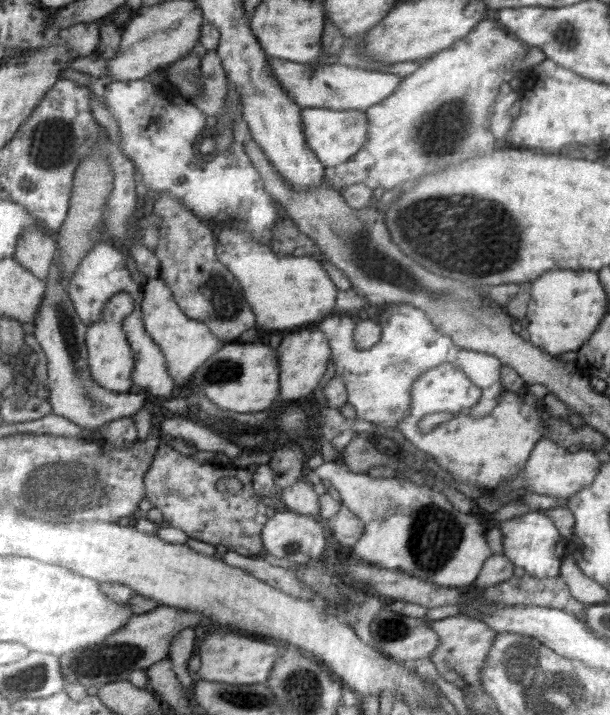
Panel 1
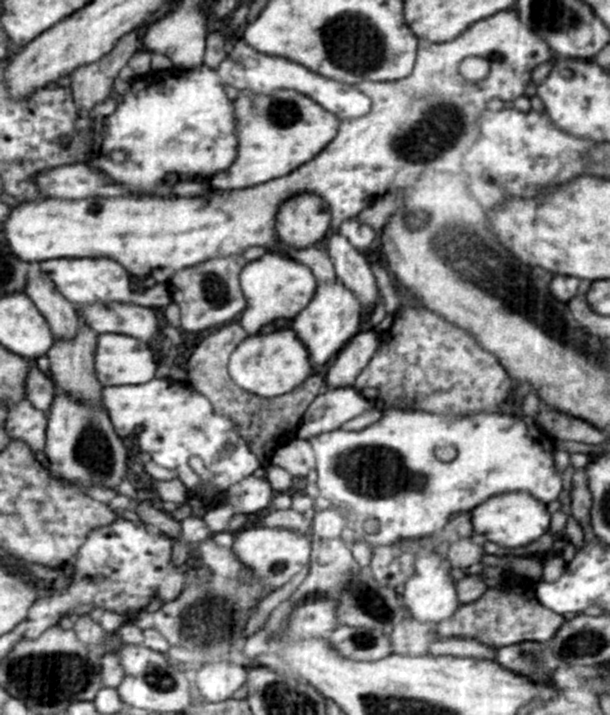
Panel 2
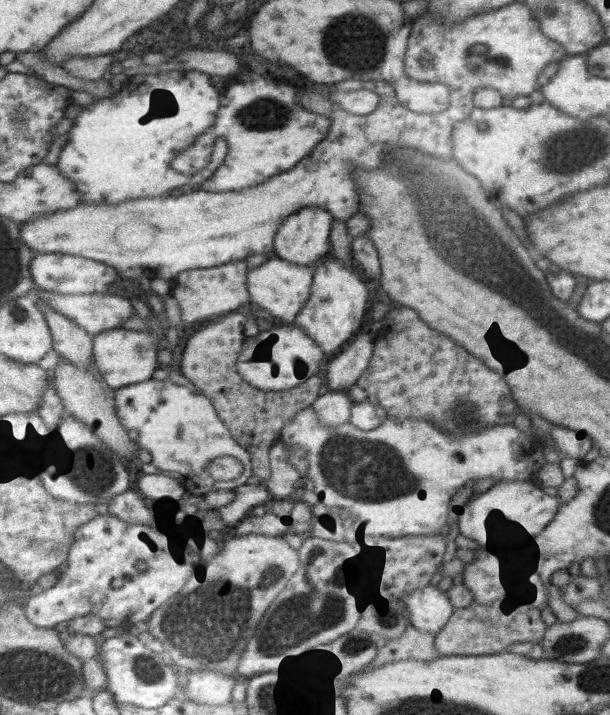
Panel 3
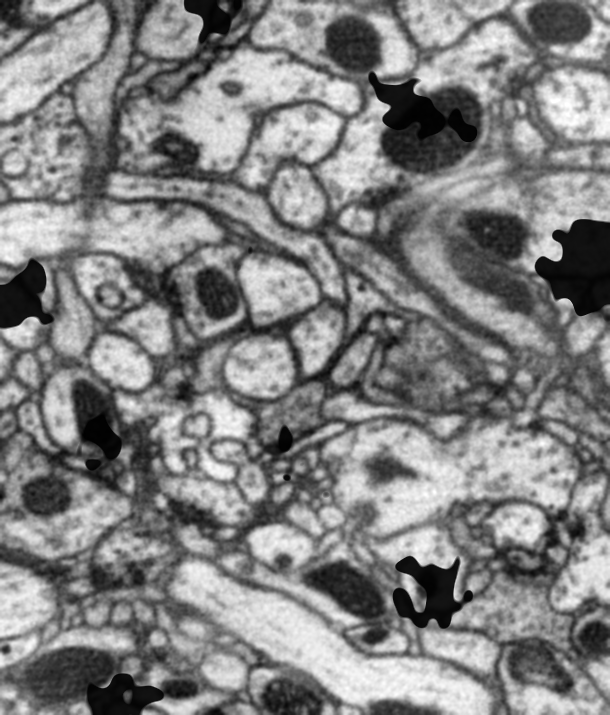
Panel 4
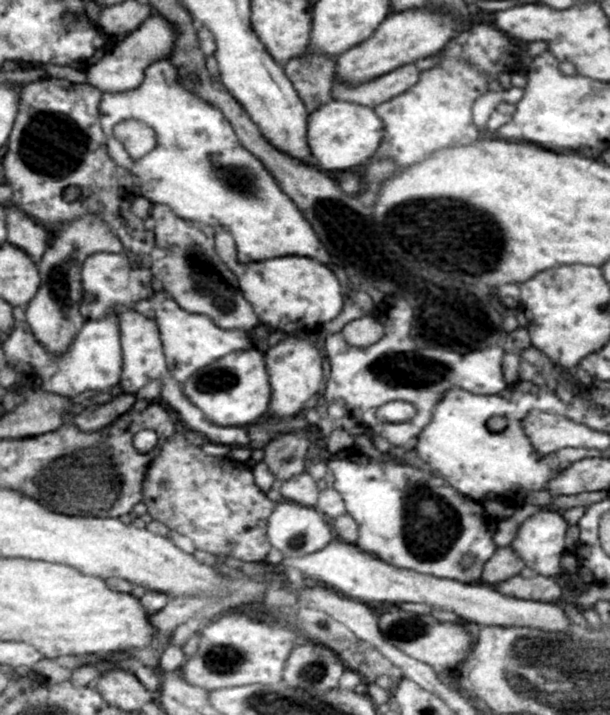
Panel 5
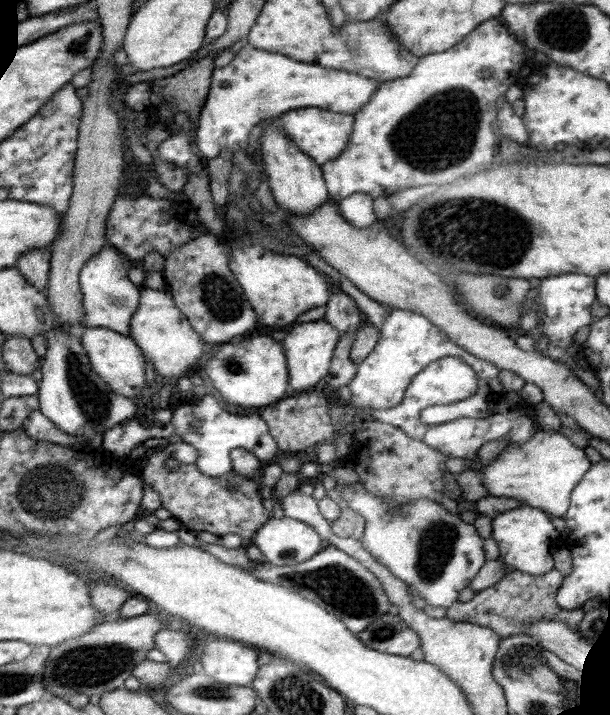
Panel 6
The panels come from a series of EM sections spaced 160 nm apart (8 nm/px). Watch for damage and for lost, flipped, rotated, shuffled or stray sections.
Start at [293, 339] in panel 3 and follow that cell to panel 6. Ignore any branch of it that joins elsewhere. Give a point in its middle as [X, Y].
[254, 374]

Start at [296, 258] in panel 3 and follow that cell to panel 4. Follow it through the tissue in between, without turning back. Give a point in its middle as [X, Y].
[297, 200]

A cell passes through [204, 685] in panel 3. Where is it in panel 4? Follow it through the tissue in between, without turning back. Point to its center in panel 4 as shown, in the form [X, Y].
[223, 671]

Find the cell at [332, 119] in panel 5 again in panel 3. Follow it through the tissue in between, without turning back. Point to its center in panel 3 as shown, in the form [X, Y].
[266, 132]

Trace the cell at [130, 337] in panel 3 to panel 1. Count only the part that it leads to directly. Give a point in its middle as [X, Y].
[112, 359]

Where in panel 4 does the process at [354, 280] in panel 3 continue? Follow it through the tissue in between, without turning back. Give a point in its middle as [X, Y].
[317, 336]

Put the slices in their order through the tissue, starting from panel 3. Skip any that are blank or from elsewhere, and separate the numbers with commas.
3, 2, 4, 6, 1, 5

